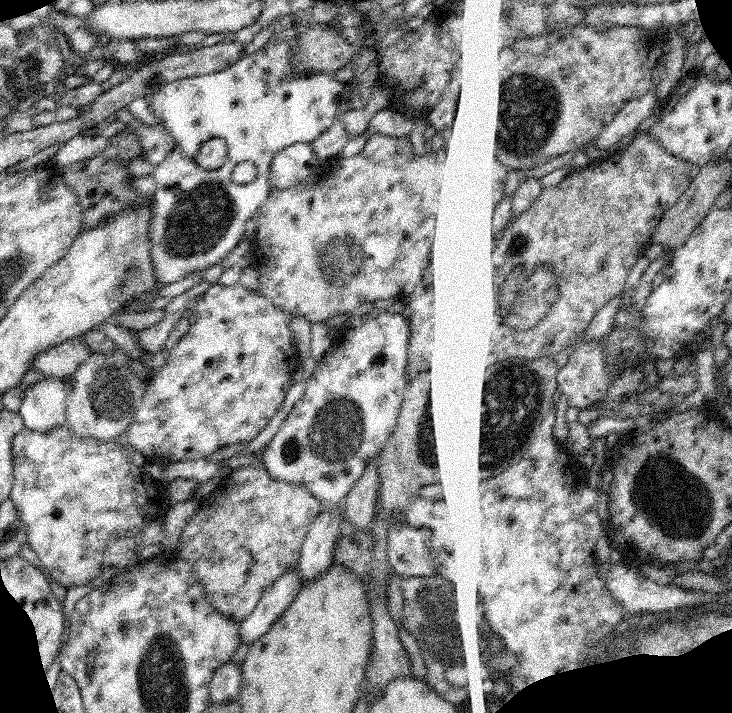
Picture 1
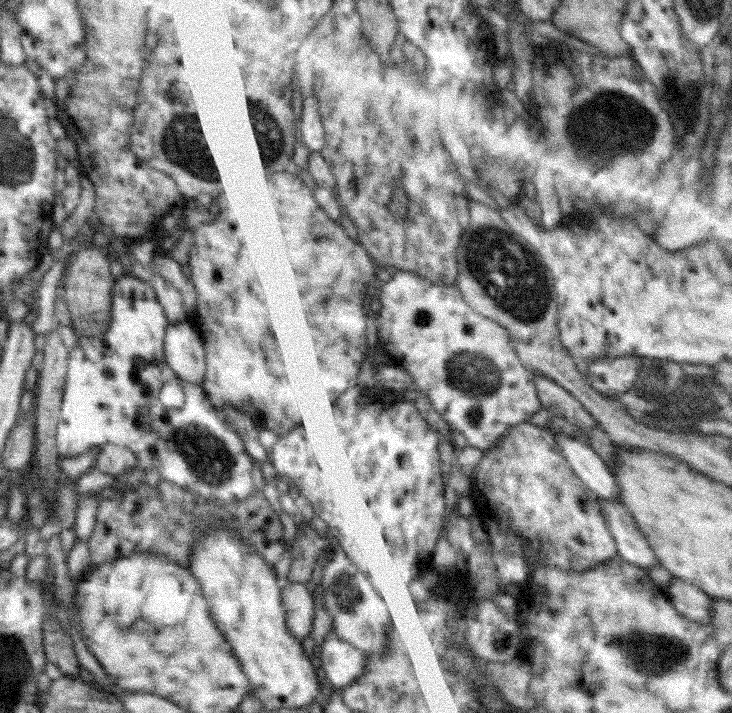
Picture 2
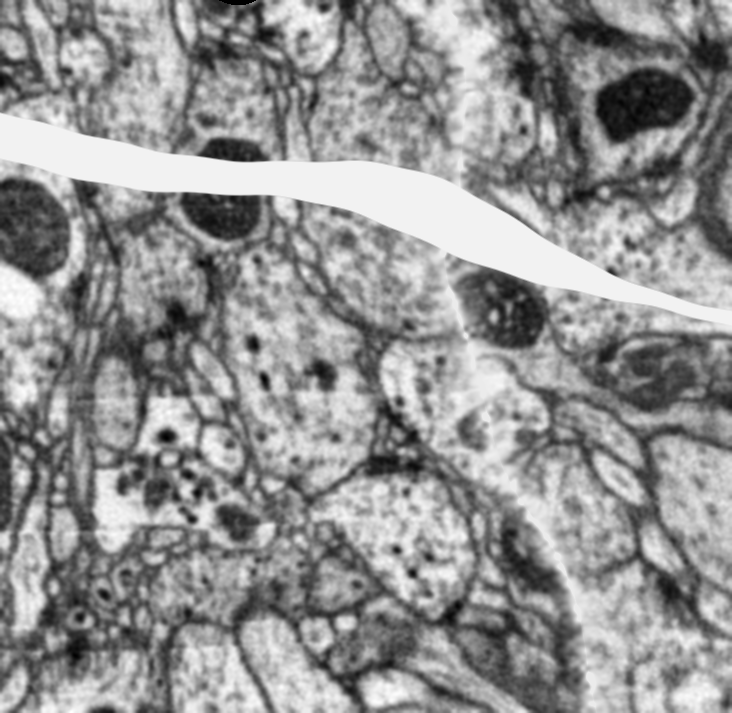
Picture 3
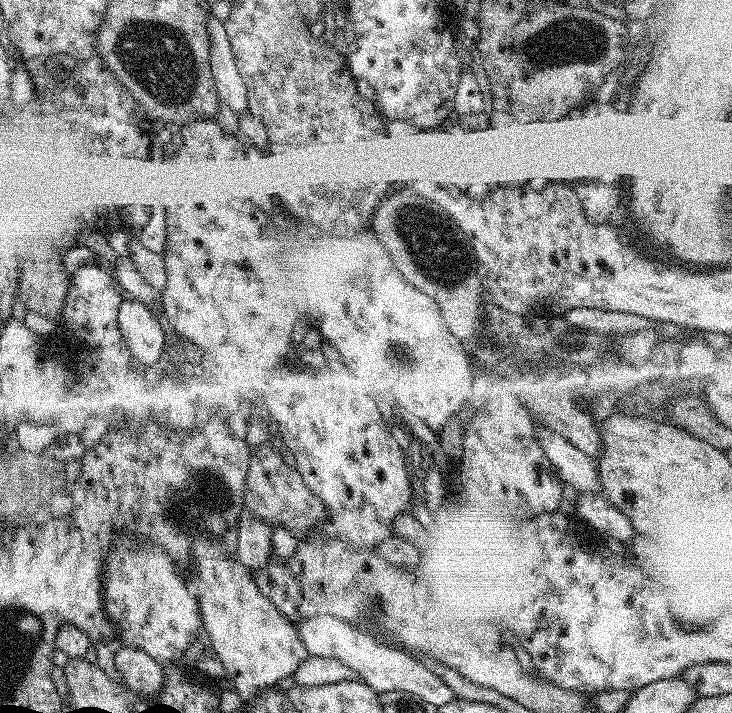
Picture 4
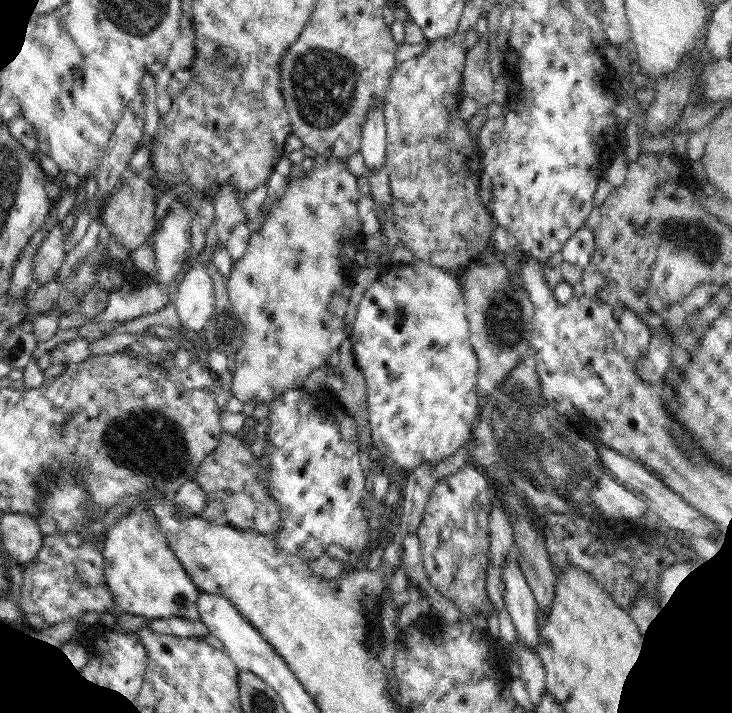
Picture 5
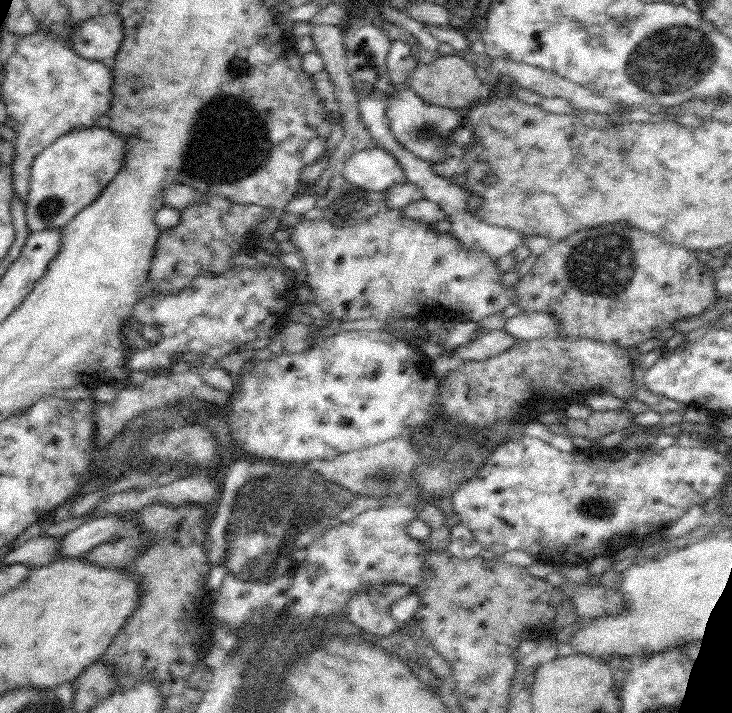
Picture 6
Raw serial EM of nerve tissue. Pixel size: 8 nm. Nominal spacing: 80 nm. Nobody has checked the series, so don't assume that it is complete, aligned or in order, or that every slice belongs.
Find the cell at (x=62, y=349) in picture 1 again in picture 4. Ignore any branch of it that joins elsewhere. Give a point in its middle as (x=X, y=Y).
(x=254, y=538)

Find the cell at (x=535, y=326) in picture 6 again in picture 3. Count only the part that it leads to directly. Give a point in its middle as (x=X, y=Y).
(x=285, y=203)

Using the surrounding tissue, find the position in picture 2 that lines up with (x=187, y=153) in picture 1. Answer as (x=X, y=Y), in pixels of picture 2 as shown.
(x=134, y=438)

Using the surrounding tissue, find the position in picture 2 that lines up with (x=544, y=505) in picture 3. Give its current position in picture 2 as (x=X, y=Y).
(x=527, y=484)

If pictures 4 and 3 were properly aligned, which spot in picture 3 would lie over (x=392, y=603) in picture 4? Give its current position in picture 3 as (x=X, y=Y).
(x=469, y=655)

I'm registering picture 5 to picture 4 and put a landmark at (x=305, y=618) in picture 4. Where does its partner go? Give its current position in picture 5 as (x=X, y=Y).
(x=200, y=580)

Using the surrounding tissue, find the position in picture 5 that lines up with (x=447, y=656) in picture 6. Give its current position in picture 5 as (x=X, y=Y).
(x=683, y=286)

